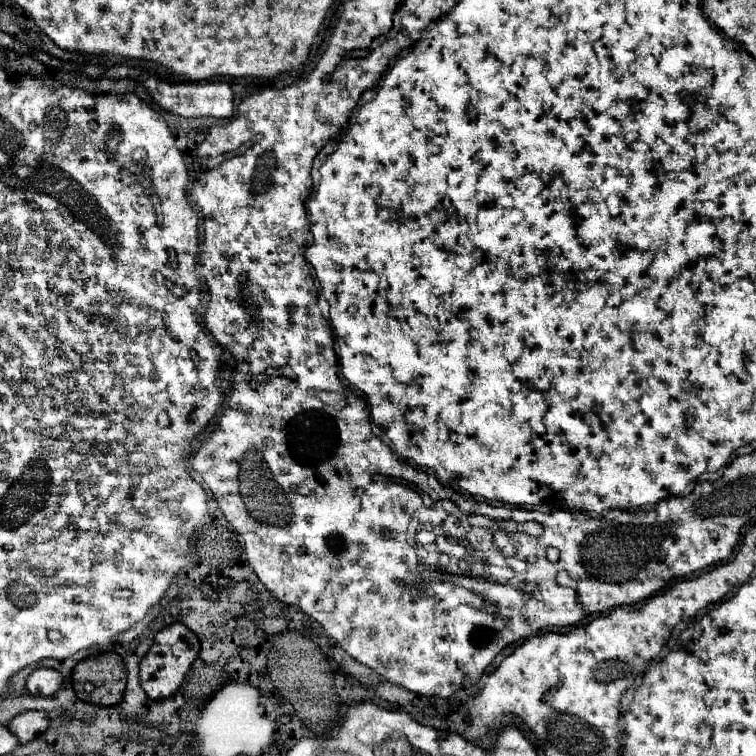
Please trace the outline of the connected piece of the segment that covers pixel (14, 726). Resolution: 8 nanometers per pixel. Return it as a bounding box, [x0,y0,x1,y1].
[8,710,48,744]

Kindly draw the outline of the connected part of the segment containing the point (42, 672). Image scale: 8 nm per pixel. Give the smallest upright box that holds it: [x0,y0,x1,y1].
[26,668,62,696]

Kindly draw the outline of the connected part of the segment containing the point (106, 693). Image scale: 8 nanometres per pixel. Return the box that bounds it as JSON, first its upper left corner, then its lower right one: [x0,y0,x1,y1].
[72,652,126,704]

